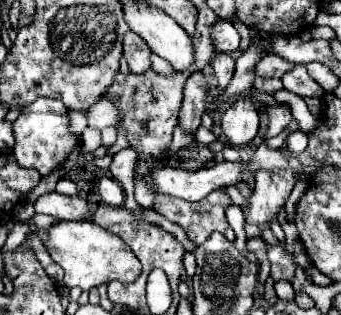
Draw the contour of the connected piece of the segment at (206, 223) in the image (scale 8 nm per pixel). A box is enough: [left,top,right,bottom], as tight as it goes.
[153,190,235,246]

